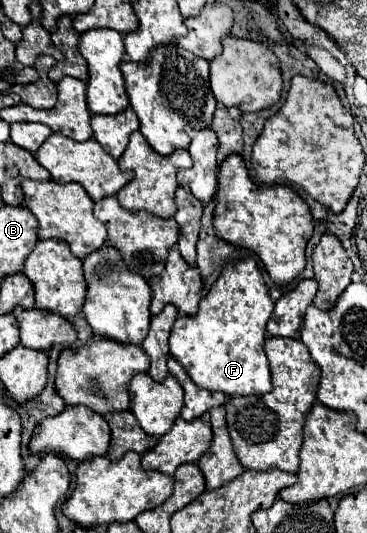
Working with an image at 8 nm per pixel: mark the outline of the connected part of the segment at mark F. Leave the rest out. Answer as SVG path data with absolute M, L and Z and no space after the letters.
M252 258L228 264L220 278L214 282L210 292L202 298L196 316L182 316L174 322L170 334L170 354L184 366L188 376L196 386L206 390L218 390L226 396L250 396L250 394L268 394L272 390L268 358L264 354L266 342L266 322L274 310L274 302L268 296L266 282Z

